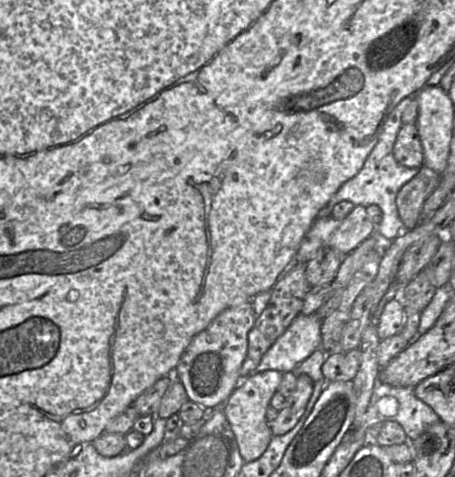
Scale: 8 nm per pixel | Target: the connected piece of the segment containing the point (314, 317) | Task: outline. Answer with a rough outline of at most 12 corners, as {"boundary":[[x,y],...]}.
{"boundary":[[300,313],[253,373],[293,372],[320,348],[322,320]]}

